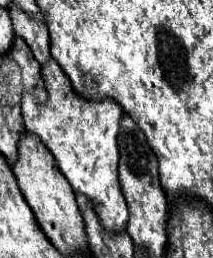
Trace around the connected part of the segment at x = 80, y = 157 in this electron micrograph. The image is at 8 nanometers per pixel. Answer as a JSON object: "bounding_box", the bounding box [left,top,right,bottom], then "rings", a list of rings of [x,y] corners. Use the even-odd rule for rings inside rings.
{"bounding_box":[21,60,129,234],"rings":[[[55,60],[41,66],[43,82],[49,92],[49,102],[45,106],[37,106],[33,96],[25,96],[21,102],[23,108],[23,124],[27,132],[39,136],[39,140],[49,148],[55,158],[57,168],[69,180],[71,188],[93,204],[93,210],[101,222],[101,226],[109,234],[121,234],[127,230],[129,210],[125,196],[119,186],[119,148],[117,148],[117,134],[121,128],[123,110],[113,100],[93,102],[85,100],[73,92],[69,78],[63,74]]]}

